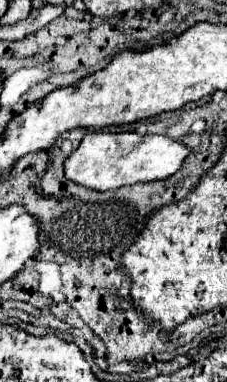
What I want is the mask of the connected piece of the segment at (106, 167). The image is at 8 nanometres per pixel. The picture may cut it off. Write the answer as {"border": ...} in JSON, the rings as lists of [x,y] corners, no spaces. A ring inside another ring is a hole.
{"border":[[[90,131],[84,135],[80,147],[66,159],[66,177],[78,185],[84,185],[94,191],[118,189],[124,185],[158,181],[172,177],[186,161],[190,149],[166,135],[140,135],[136,131],[126,133],[106,133]]]}

